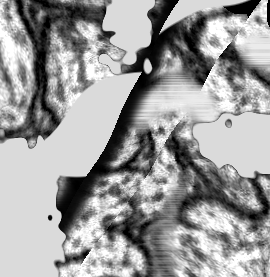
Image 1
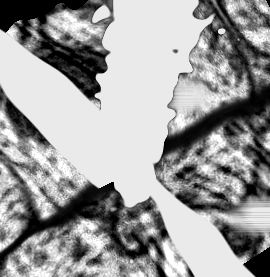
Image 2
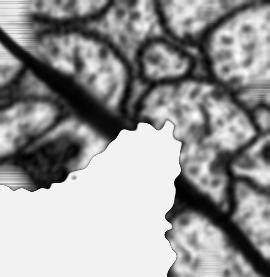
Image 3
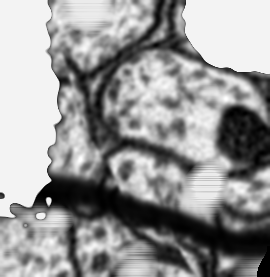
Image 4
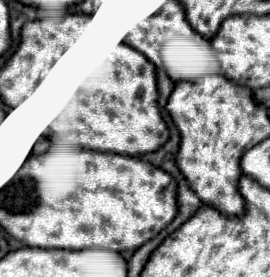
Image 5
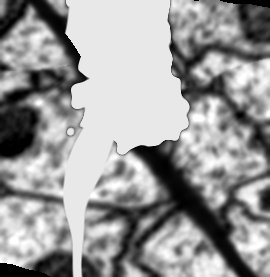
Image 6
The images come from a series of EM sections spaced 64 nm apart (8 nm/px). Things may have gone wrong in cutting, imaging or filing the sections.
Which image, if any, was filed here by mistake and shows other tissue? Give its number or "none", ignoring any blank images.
none

